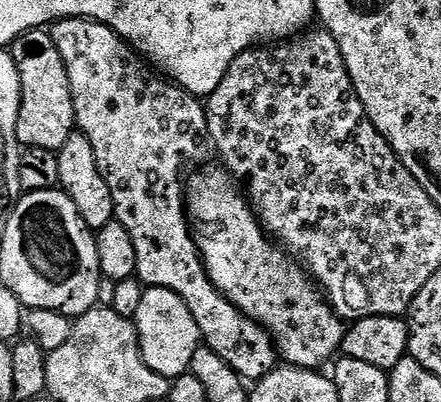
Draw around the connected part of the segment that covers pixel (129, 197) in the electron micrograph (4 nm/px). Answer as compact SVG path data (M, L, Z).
M68 17L57 21L50 29L58 55L66 67L70 79L70 91L74 99L76 129L90 139L94 147L94 159L98 159L98 171L110 187L114 199L115 220L126 227L130 239L134 239L135 276L145 286L153 289L174 291L190 307L190 315L198 323L201 342L214 355L230 363L232 373L244 378L245 382L255 383L265 377L269 371L277 368L278 354L271 335L264 327L241 313L234 303L230 303L214 287L196 250L196 240L192 237L189 218L186 216L186 201L182 196L182 177L180 172L187 161L199 155L196 144L208 131L208 115L201 98L181 89L179 85L154 75L153 70L142 60L139 53L123 41L112 29L98 21L86 17Z

